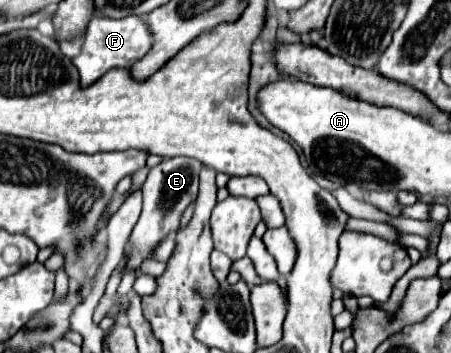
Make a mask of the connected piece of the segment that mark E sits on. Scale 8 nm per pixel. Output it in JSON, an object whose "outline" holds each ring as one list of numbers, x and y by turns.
{"outline":[[176,156,176,158,166,158,164,162,160,162,158,166,154,166,150,170,150,174,148,174,144,186,142,186,142,192,144,192,142,214,140,214,140,218,138,218,130,238,128,238,126,250,124,250,124,260,122,260,124,270,134,270,136,274,140,274,142,262,144,260,152,260,156,246,170,232,176,232,180,228,182,214,186,212,186,208,198,196,198,174,200,174,200,168,202,168,202,164,198,160]]}

